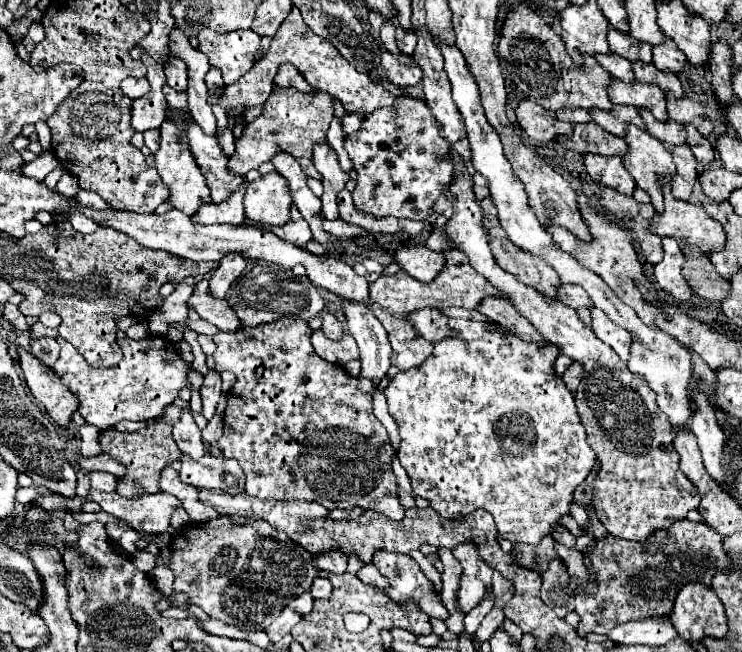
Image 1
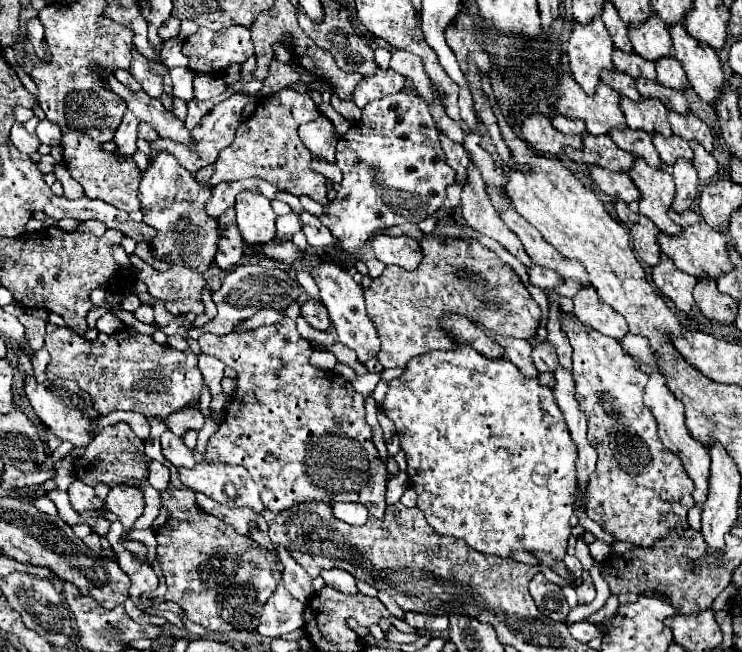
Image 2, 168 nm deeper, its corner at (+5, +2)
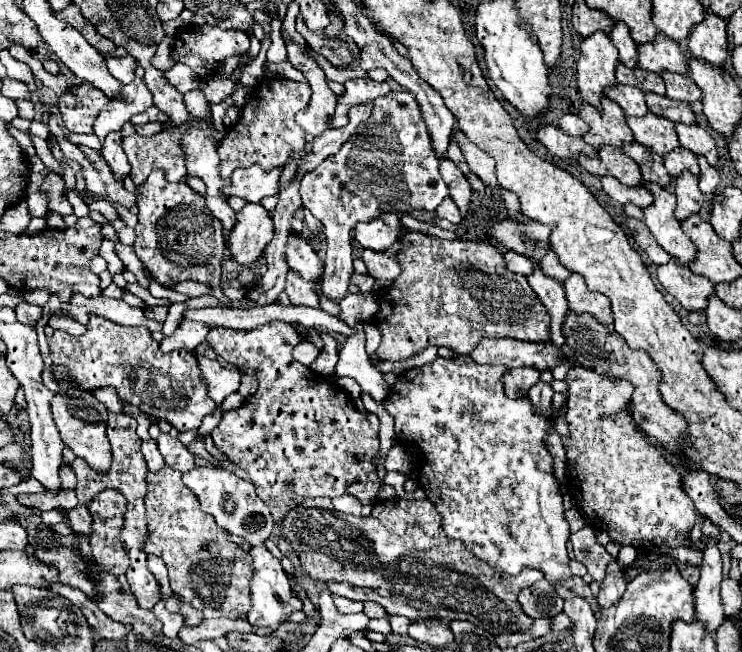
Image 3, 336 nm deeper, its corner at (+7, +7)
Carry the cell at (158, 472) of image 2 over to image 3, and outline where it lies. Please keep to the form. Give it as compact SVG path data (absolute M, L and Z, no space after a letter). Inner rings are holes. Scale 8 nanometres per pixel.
M154 439L142 443L142 455L144 455L146 463L148 463L148 471L150 473L158 473L164 467L164 459L162 459L162 455L160 455Z

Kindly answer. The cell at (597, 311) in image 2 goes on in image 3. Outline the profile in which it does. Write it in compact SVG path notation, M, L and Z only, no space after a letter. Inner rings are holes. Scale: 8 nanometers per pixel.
M572 273L564 281L566 289L566 299L570 303L570 311L574 313L592 313L596 321L610 325L612 323L612 311L610 311L610 301L602 293L592 293L586 285L584 279L576 273Z

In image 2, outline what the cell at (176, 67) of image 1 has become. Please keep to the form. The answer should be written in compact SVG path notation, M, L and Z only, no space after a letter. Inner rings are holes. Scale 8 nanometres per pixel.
M172 68L170 76L174 82L174 96L184 102L190 102L194 98L194 90L192 90L194 72L186 70L186 68Z

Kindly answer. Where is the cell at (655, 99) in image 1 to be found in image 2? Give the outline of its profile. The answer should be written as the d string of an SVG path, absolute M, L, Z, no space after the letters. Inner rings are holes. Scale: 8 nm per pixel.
M622 98L620 106L626 116L628 128L644 130L648 134L662 134L664 138L672 136L668 110L656 98L642 98L638 102L630 102L628 98Z

